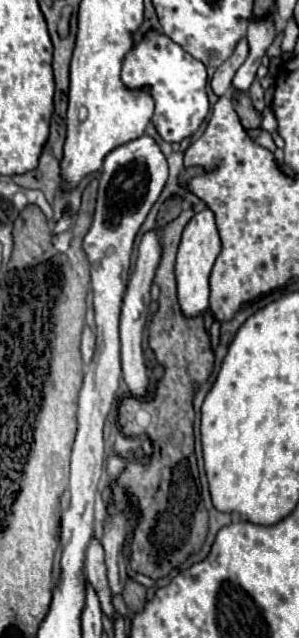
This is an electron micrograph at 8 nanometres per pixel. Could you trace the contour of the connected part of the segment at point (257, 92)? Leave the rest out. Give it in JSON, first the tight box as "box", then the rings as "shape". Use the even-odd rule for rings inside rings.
{"box":[249,79,265,113],"shape":[[[255,79],[255,81],[253,81],[253,85],[251,85],[251,89],[249,89],[249,97],[251,97],[251,101],[253,101],[255,109],[261,113],[261,111],[263,111],[263,107],[265,107],[265,103],[263,103],[263,87],[261,87],[259,79]]]}

